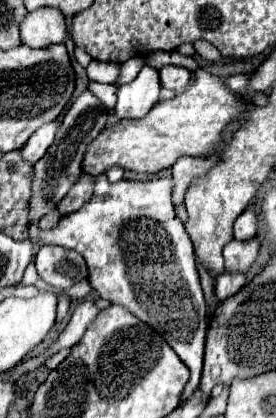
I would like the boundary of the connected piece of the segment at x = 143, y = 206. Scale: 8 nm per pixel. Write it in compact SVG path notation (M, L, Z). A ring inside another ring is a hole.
M97 176L93 198L81 210L63 216L55 230L41 230L39 244L59 244L77 250L87 262L91 288L103 300L125 306L167 340L167 344L191 370L191 378L181 396L181 402L185 402L199 386L209 318L195 268L193 246L183 222L175 214L171 194L173 178L149 182L119 180L109 184L105 176ZM133 256L135 290L129 274Z

